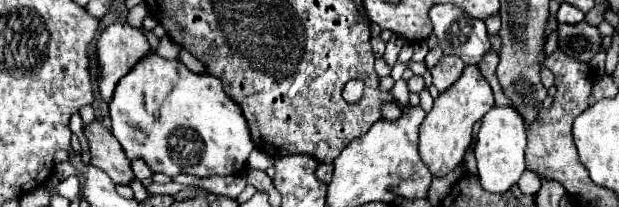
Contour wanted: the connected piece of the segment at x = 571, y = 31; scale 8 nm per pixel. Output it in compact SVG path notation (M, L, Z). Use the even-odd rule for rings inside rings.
M581 21L577 25L559 23L557 33L559 33L559 49L583 63L589 63L591 57L601 47L601 35L597 27L589 25L587 21Z

